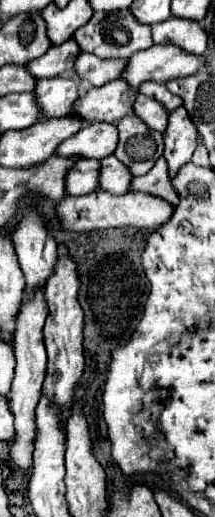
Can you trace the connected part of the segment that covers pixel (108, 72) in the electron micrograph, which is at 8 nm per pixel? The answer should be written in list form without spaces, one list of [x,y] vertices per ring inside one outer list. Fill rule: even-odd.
[[[81,53],[75,63],[79,77],[87,79],[93,87],[101,87],[117,79],[117,75],[121,75],[121,67],[125,67],[125,59],[97,59],[97,55],[89,53]]]

